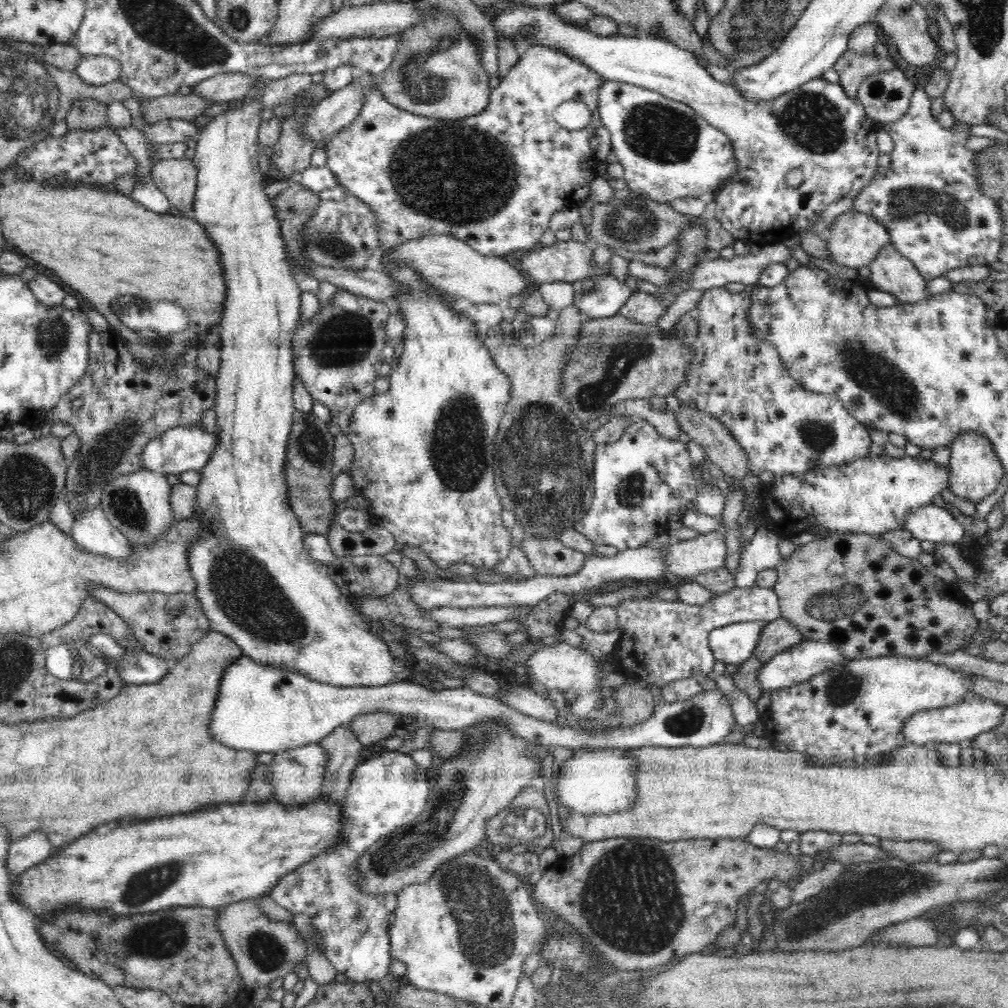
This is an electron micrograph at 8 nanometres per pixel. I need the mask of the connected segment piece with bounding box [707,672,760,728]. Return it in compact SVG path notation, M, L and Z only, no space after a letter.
M714 672L707 676L716 682L719 689L724 693L738 726L743 728L754 727L760 722L760 712L756 709L756 702L753 702L744 691L738 689L732 678L726 674L718 676Z

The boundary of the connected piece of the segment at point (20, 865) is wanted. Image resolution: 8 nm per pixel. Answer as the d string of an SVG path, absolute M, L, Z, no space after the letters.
M44 831L31 832L11 842L6 858L6 869L9 870L11 878L16 878L22 872L26 872L27 868L46 860L55 850Z

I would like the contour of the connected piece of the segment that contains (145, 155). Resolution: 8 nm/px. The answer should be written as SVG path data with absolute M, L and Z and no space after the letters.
M133 126L120 128L118 135L124 146L130 151L131 156L135 158L137 169L134 172L134 177L137 180L146 180L155 165L150 161L152 155L150 155L150 143L147 142L147 138Z

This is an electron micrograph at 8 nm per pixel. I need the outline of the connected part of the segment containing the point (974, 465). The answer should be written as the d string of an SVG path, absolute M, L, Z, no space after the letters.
M974 431L963 433L953 439L953 444L949 446L949 449L951 450L949 489L958 498L966 498L978 504L988 494L996 492L998 482L1002 480L1005 471L986 437Z

